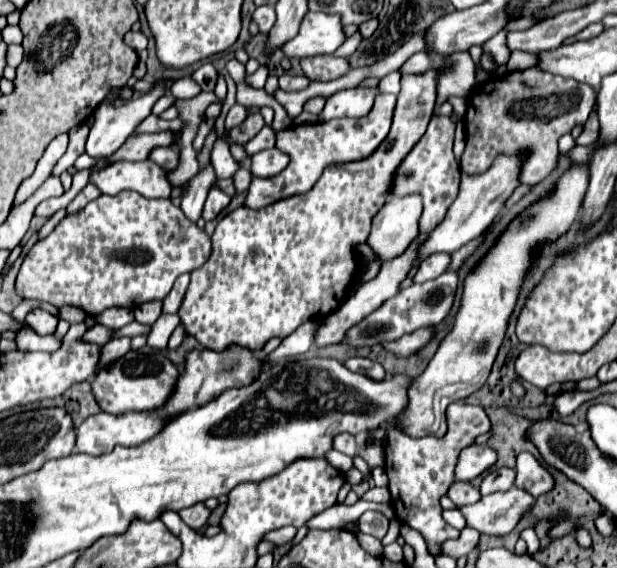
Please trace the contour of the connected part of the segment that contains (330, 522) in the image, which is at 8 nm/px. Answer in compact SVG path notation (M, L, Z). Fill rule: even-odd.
M358 500L354 506L332 506L324 512L320 512L318 516L314 516L306 526L308 528L340 528L346 526L352 520L358 520L366 510L378 510L382 512L386 518L394 518L394 508L390 504L374 504L374 502L366 502L366 500Z

